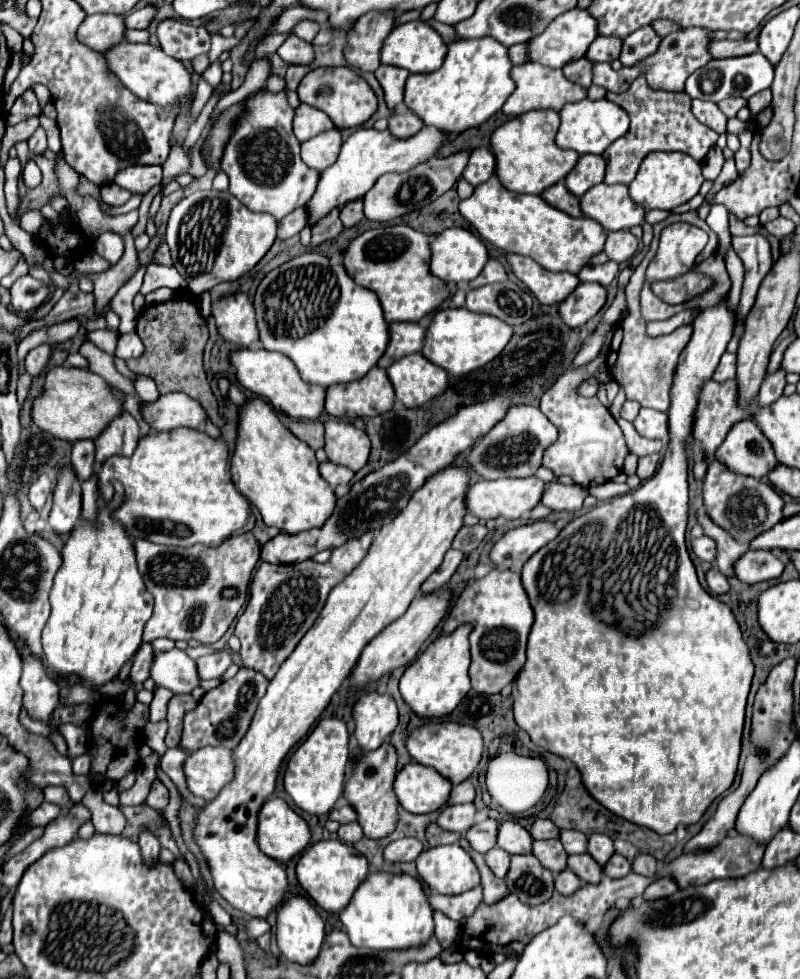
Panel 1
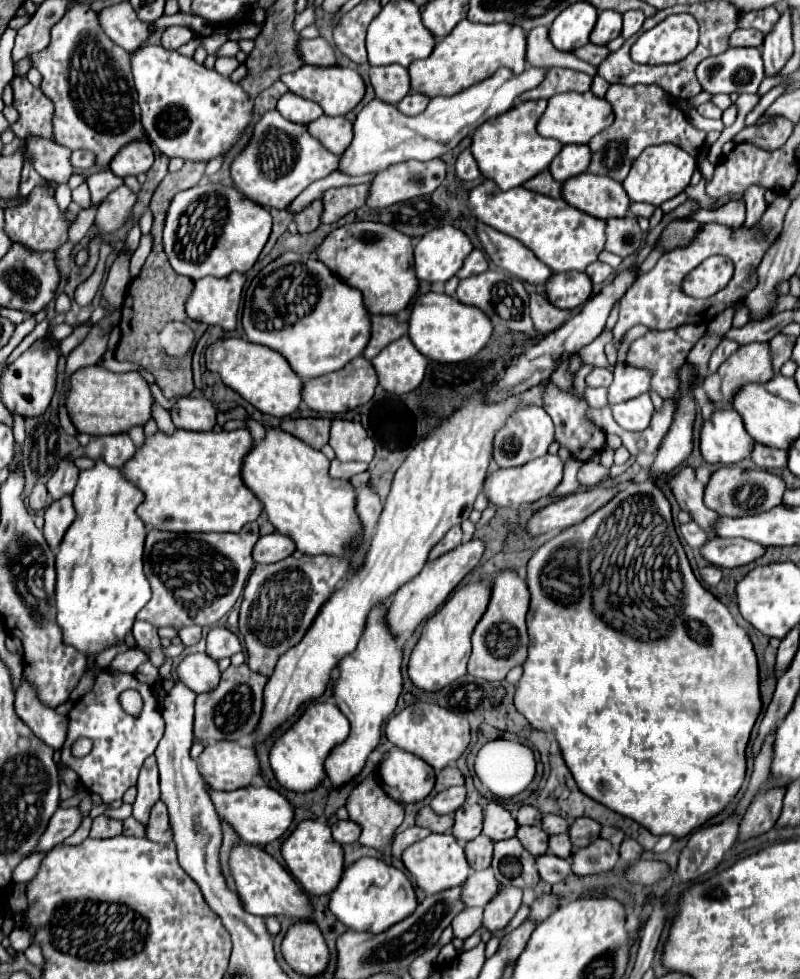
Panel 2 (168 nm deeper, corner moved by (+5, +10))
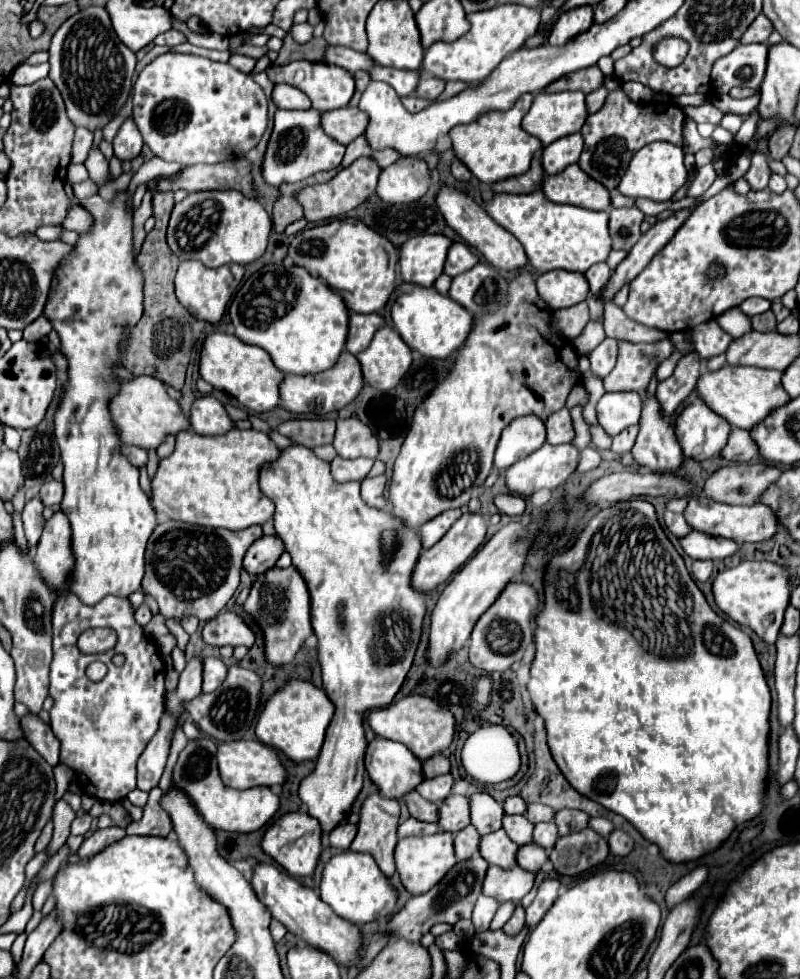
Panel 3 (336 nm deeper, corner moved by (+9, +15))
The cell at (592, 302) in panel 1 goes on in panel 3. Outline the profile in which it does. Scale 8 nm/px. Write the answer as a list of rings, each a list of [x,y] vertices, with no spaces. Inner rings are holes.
[[[564,269],[542,273],[536,279],[536,285],[538,285],[538,295],[552,309],[566,309],[576,303],[582,303],[590,293],[584,273],[574,273]]]

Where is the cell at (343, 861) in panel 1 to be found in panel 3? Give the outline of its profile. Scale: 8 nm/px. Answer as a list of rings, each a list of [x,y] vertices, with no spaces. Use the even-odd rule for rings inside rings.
[[[284,813],[264,831],[260,847],[278,865],[282,865],[290,875],[312,875],[318,855],[322,851],[320,823],[308,813]]]

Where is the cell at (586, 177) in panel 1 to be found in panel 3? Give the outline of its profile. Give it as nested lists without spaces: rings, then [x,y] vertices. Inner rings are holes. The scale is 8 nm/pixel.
[[[580,133],[566,135],[566,137],[550,143],[548,147],[544,147],[544,153],[542,153],[544,171],[548,175],[556,175],[564,167],[576,163],[580,153],[582,153],[582,147],[584,147],[584,141],[582,141]]]

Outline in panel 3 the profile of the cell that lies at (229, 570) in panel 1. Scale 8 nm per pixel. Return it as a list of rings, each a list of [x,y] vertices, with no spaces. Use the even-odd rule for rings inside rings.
[[[164,521],[154,529],[146,547],[146,575],[142,579],[142,591],[158,601],[160,613],[166,619],[194,615],[200,621],[208,621],[216,617],[232,599],[240,585],[242,557],[246,549],[260,539],[260,535],[260,525],[228,531]]]

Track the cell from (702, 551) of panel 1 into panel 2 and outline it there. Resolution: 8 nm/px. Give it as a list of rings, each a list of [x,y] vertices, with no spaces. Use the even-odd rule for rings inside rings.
[[[694,522],[682,524],[682,526],[680,526],[680,532],[682,532],[684,540],[688,542],[688,546],[692,546],[692,548],[700,548],[700,546],[704,546],[704,542],[708,540],[708,538],[706,538],[706,532],[704,532],[700,526],[696,526]]]

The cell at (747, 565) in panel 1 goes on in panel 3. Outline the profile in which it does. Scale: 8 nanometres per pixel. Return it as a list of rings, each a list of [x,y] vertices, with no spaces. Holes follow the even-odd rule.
[[[690,531],[686,537],[680,539],[684,553],[692,559],[726,559],[736,553],[738,543],[712,537],[700,531]]]

